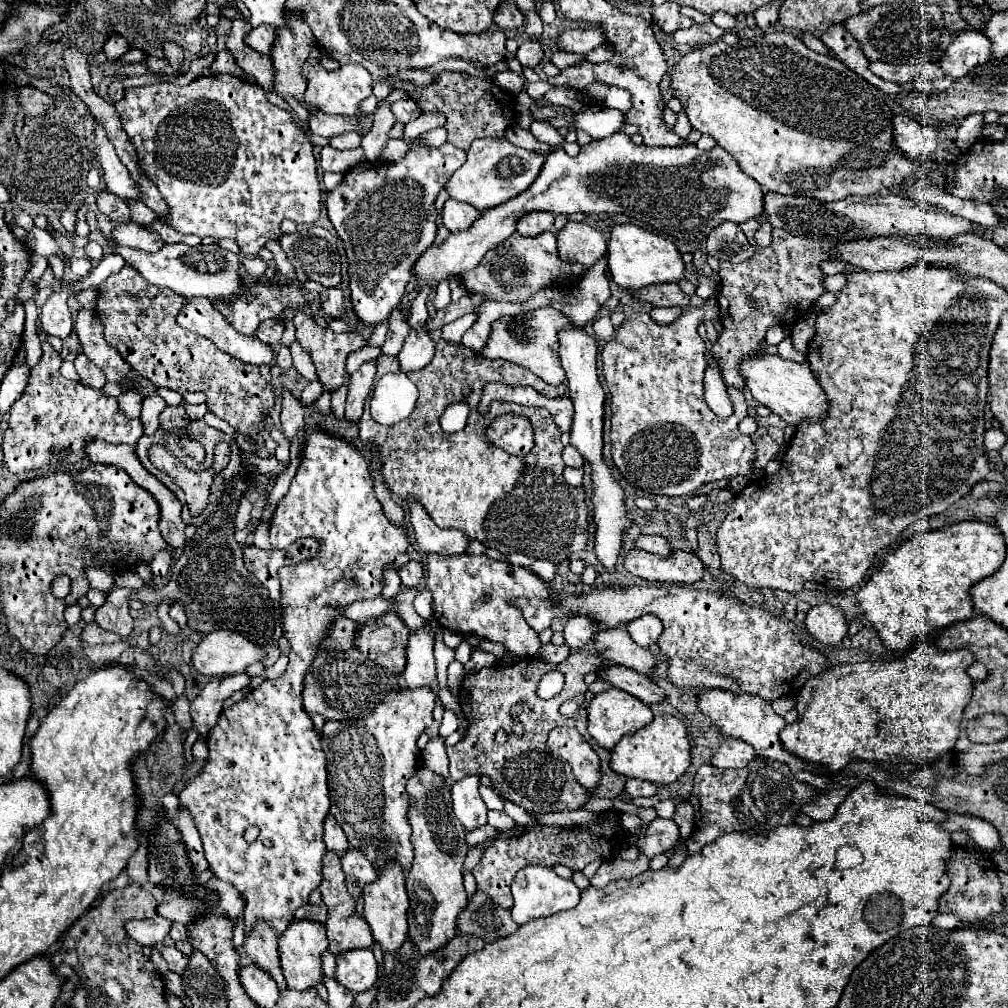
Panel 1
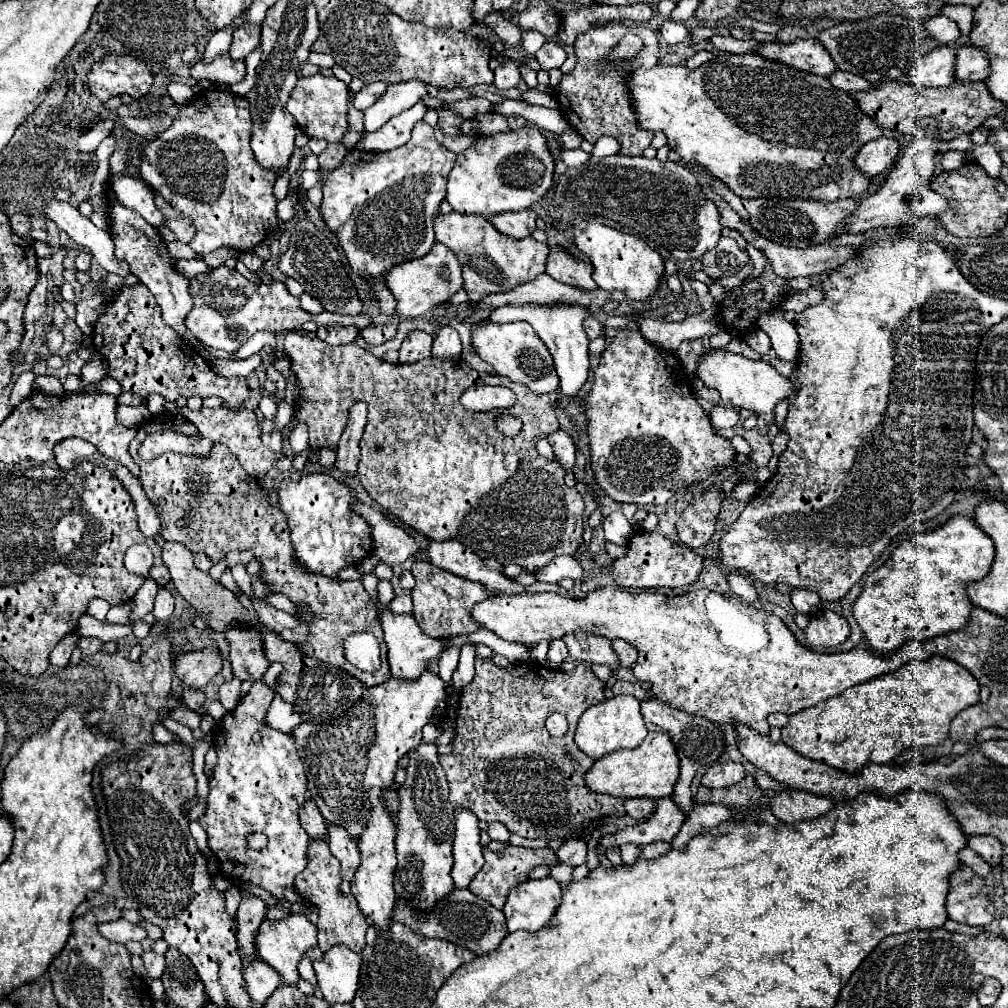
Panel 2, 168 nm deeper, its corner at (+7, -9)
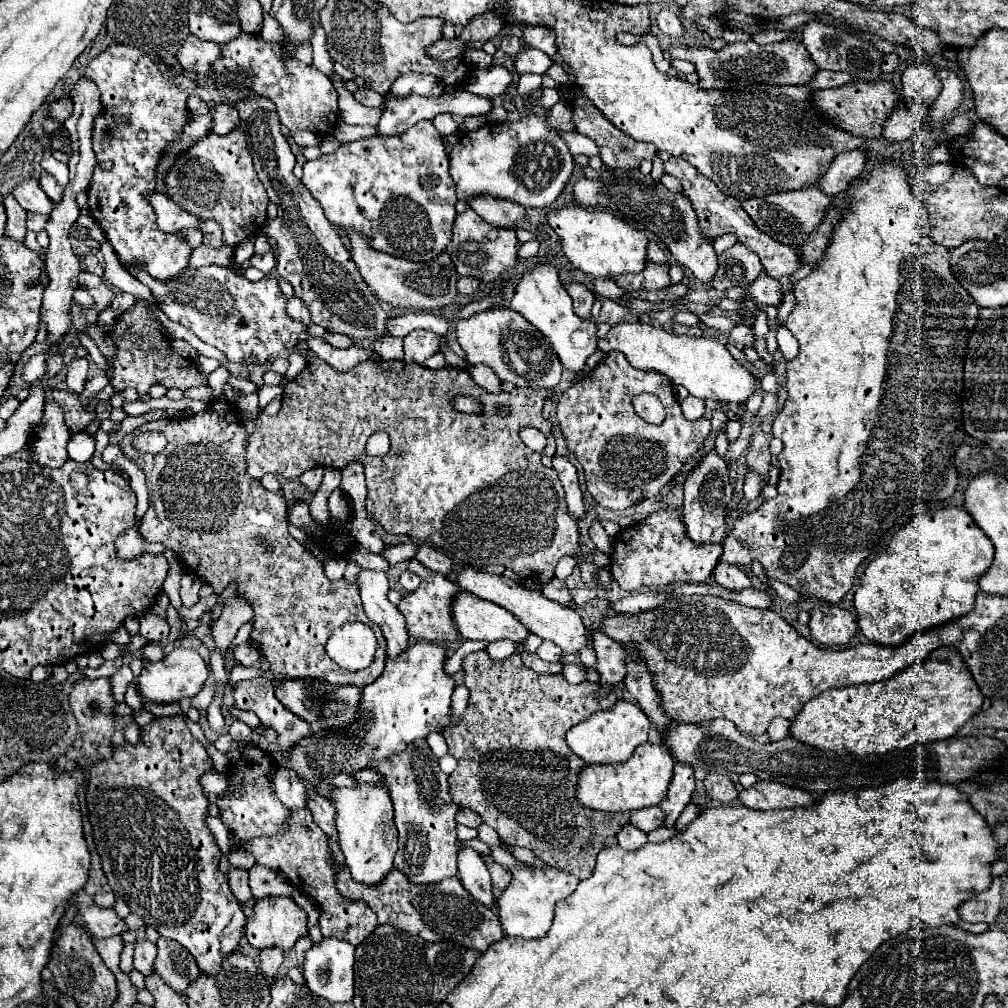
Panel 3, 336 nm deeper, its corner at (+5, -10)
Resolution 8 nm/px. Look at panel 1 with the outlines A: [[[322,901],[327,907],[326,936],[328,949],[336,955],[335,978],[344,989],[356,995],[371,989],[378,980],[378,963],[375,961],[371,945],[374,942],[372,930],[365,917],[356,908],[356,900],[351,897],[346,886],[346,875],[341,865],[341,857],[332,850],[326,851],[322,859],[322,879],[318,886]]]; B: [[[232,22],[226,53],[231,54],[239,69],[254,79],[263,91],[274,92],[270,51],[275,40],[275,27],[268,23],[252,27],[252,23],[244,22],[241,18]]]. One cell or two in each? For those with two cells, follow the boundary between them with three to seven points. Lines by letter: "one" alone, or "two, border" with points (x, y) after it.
A: two, border (370, 947), (344, 949), (336, 955)
B: two, border (252, 27), (243, 36), (243, 42), (252, 49), (269, 55)

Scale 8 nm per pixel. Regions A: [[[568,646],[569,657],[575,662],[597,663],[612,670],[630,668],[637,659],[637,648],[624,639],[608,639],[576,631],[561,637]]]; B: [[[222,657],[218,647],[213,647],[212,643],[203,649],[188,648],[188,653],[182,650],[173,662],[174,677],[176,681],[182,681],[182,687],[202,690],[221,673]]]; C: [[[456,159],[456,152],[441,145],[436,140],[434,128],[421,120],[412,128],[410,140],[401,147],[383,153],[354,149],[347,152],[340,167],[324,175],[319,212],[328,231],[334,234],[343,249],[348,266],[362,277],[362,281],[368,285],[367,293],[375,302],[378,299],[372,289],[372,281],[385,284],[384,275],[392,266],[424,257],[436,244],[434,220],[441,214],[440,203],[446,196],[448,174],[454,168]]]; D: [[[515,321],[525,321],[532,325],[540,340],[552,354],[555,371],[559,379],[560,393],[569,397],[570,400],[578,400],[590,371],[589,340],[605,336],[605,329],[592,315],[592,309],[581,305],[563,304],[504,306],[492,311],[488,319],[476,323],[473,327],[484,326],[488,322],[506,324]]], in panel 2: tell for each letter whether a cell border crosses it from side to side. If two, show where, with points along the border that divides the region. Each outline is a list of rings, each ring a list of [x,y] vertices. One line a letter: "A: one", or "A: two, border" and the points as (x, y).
A: two, border (612, 640), (611, 647), (619, 659), (620, 667)
B: one
C: one
D: two, border (591, 315), (582, 322), (583, 331), (589, 339)

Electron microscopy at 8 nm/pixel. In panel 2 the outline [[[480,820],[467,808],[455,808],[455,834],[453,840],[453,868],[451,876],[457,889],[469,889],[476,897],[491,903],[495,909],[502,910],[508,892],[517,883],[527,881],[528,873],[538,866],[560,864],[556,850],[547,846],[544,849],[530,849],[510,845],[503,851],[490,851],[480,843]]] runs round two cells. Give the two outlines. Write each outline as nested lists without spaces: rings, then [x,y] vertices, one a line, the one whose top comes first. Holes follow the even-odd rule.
[[[455,808],[453,868],[451,876],[457,889],[467,889],[472,878],[484,866],[480,843],[480,820],[467,808]]]
[[[510,845],[503,851],[498,852],[490,851],[488,847],[485,847],[483,848],[484,866],[476,873],[475,878],[472,878],[472,882],[467,888],[476,897],[491,903],[495,909],[502,910],[508,892],[511,891],[512,887],[515,887],[517,883],[527,881],[528,873],[533,872],[535,867],[560,864],[561,861],[556,856],[556,850],[549,846],[544,847],[544,849],[530,849]]]

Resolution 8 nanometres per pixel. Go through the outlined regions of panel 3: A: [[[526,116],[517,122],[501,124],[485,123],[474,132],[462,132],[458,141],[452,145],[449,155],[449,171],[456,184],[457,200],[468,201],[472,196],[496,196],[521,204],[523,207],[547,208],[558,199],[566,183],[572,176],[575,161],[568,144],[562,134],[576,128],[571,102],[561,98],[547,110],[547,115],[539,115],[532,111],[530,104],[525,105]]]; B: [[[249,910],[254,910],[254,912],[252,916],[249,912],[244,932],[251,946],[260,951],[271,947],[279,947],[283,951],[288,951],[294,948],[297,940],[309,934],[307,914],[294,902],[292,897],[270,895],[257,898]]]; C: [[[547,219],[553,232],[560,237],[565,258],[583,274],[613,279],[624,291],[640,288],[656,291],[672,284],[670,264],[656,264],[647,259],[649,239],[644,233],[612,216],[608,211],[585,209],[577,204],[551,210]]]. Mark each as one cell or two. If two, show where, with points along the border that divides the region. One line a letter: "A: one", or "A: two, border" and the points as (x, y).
A: one
B: one
C: two, border (647, 259), (639, 272), (628, 272), (612, 278)

